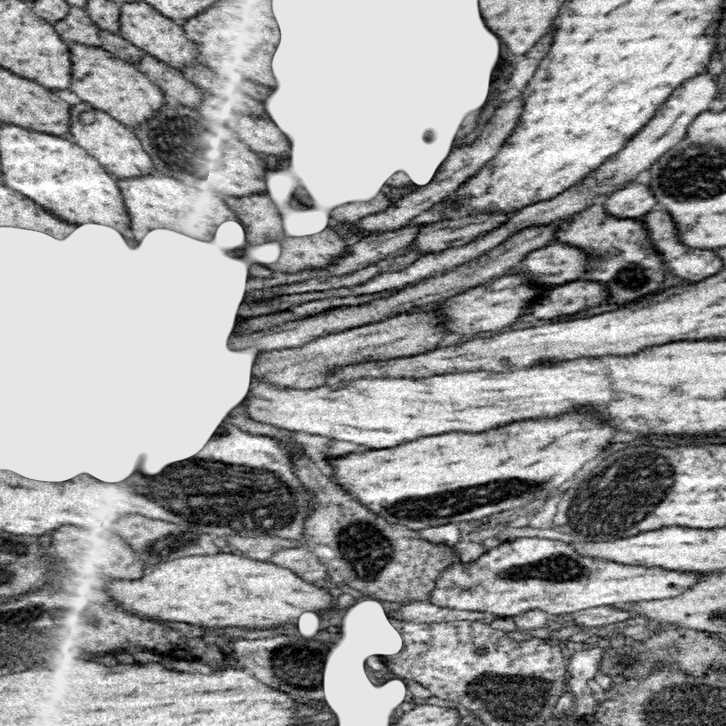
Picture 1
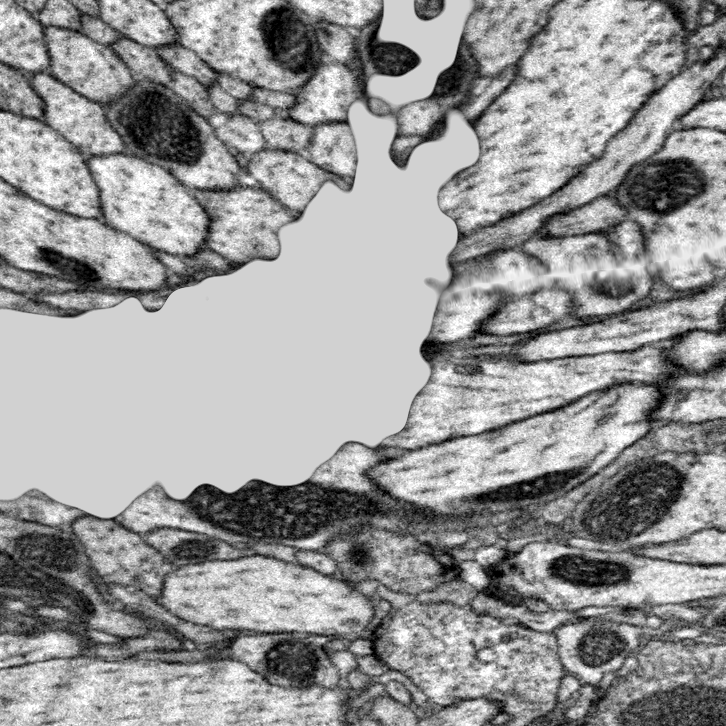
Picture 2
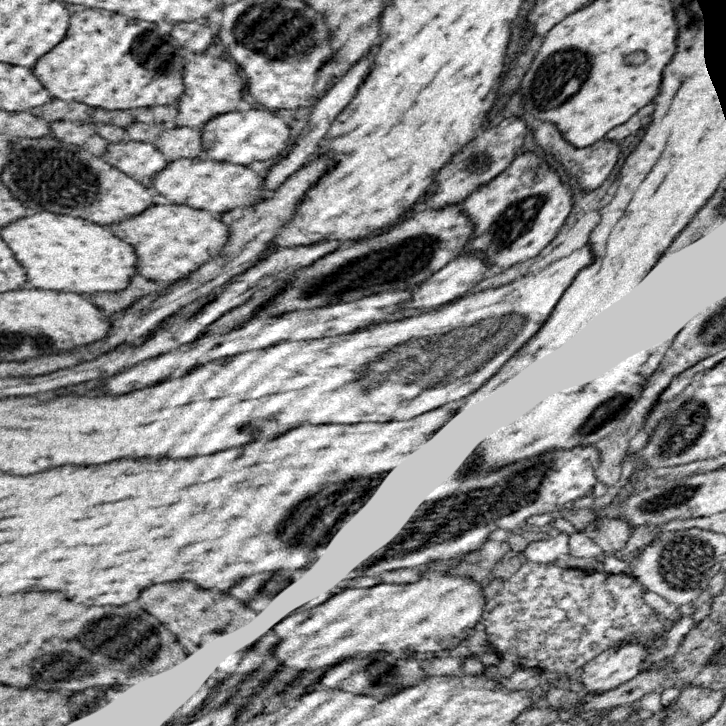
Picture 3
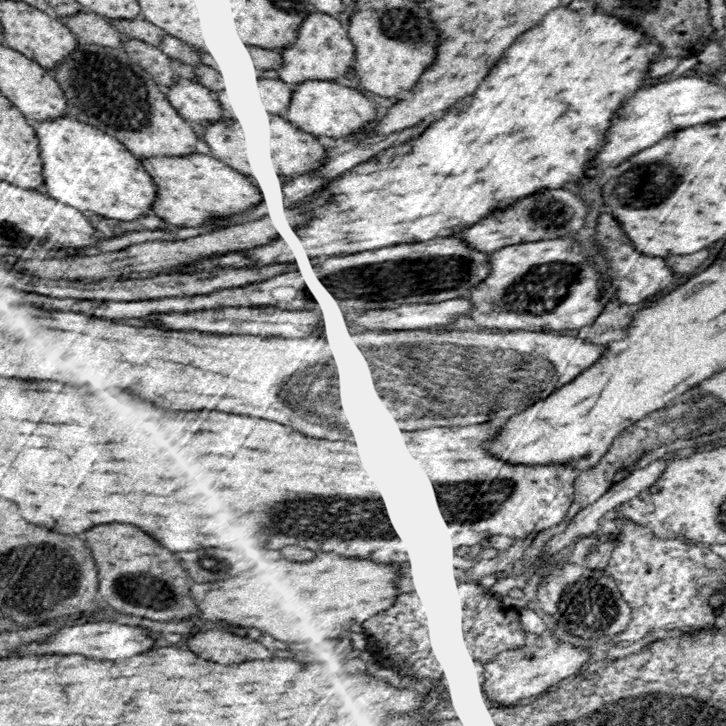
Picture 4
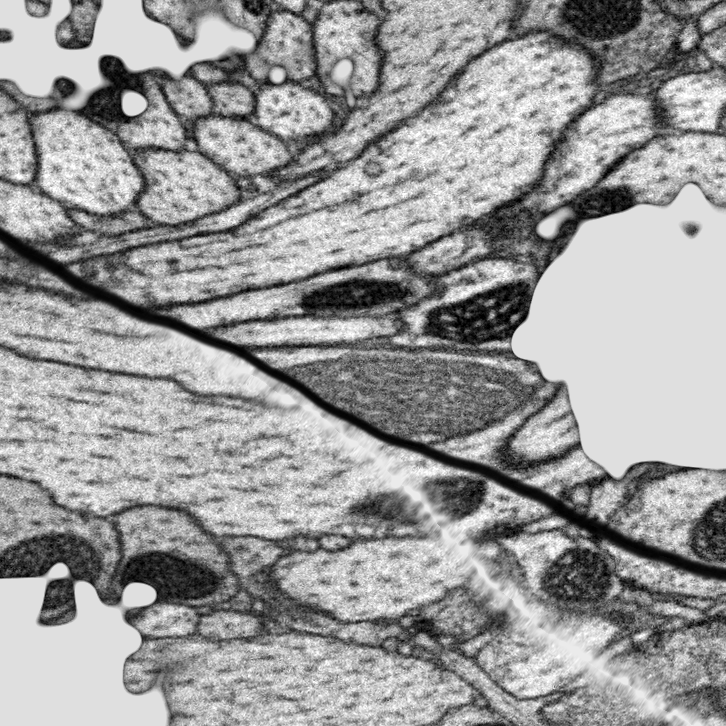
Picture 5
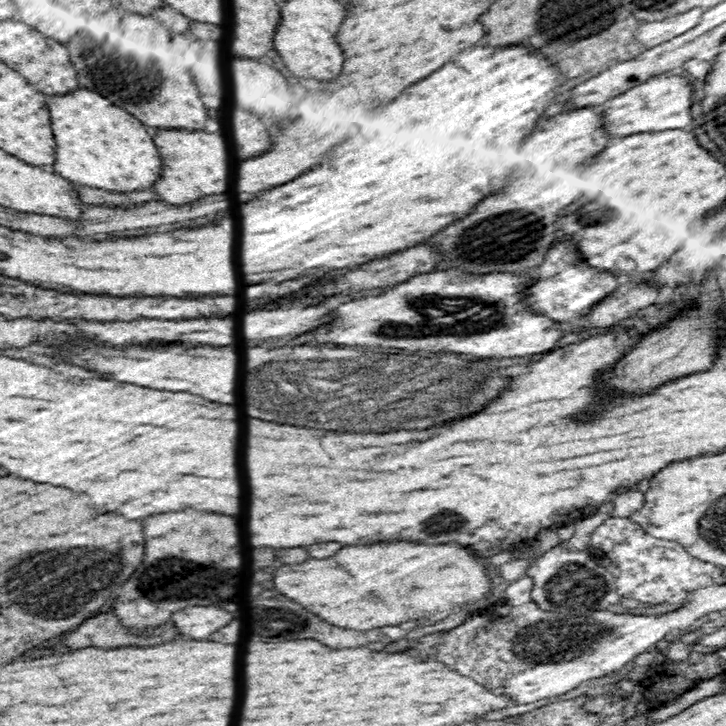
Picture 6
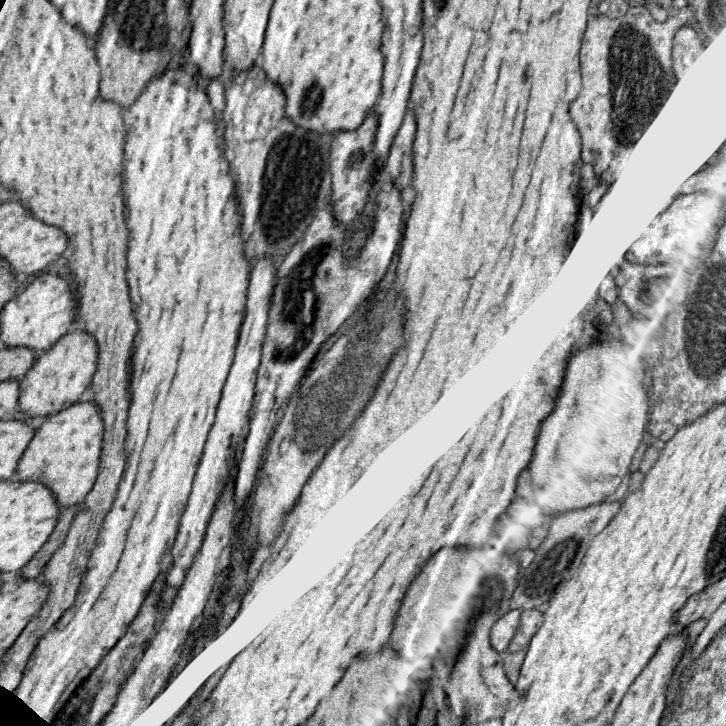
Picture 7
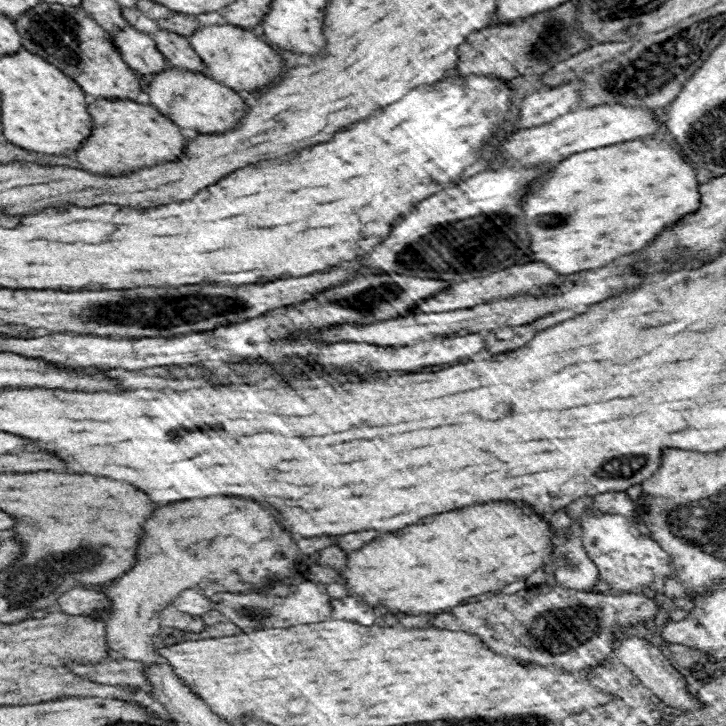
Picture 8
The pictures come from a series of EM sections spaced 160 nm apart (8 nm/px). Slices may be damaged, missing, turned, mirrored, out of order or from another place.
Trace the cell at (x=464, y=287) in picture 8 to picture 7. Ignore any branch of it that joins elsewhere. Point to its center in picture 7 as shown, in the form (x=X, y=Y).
(x=351, y=157)

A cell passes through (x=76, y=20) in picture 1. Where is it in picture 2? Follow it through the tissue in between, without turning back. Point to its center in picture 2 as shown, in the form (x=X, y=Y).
(x=58, y=12)

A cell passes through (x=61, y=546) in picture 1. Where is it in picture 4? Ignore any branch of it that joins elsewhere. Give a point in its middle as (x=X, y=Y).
(x=137, y=575)

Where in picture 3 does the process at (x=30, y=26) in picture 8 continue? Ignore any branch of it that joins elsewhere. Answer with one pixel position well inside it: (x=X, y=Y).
(x=46, y=174)

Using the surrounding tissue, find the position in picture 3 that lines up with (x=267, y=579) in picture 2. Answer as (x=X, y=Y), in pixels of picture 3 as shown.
(x=348, y=612)

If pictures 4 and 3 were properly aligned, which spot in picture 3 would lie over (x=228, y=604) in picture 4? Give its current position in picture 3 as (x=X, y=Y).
(x=332, y=629)

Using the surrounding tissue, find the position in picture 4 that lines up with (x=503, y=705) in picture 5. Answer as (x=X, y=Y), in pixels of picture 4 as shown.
(x=500, y=703)

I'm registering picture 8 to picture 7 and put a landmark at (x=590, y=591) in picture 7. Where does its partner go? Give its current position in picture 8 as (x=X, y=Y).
(x=262, y=657)

